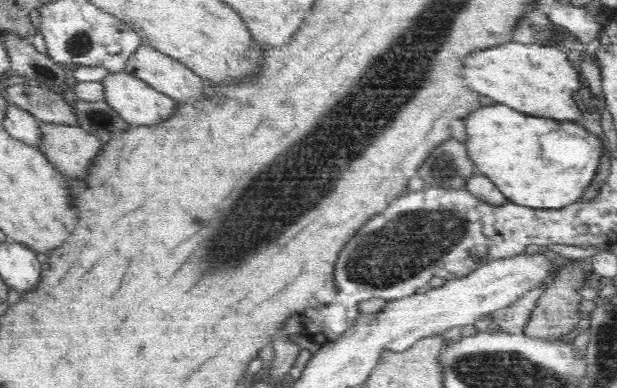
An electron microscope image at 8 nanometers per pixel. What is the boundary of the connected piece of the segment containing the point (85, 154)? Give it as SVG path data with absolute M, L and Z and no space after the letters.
M41 122L38 150L69 179L84 177L92 159L101 153L103 143L78 125Z

